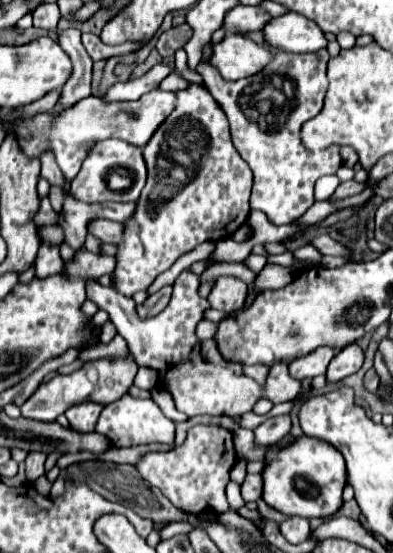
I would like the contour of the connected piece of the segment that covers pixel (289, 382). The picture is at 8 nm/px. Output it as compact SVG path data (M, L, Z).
M185 269L173 285L175 289L171 303L157 317L151 319L139 319L133 299L125 297L123 293L117 293L111 287L99 285L97 279L87 281L85 289L89 299L97 303L99 309L105 309L109 313L109 319L115 323L119 335L127 341L129 351L133 353L137 365L157 371L159 387L173 397L177 411L183 411L189 417L195 415L241 417L253 411L255 403L261 397L269 399L273 405L295 399L301 391L301 383L289 375L289 367L285 363L273 365L269 369L265 385L259 385L255 379L247 375L235 375L231 367L213 365L211 361L203 359L201 341L195 335L195 327L203 319L205 311L211 309L211 305L207 299L199 297L199 285L201 277Z

